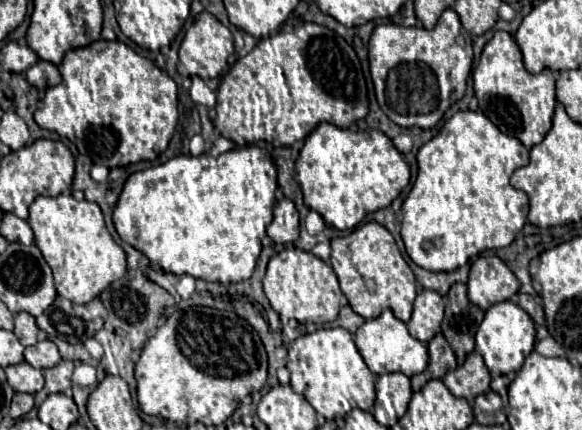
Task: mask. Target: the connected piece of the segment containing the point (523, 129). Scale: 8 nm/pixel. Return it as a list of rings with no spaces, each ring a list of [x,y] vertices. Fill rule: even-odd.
[[[496,31],[486,43],[480,63],[474,69],[474,93],[480,103],[480,111],[506,135],[520,139],[528,149],[538,145],[552,127],[552,115],[556,105],[554,71],[544,69],[540,73],[528,73],[522,63],[522,53],[514,37],[506,31]]]

